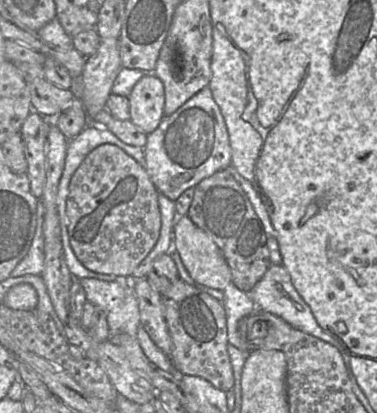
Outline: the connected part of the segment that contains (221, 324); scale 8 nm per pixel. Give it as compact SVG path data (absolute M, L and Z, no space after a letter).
M180 278L161 296L172 339L170 357L176 369L183 375L202 377L220 390L233 389L234 375L227 350L227 325L223 303Z

